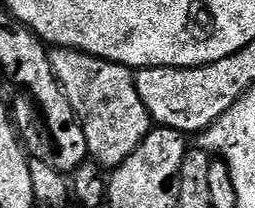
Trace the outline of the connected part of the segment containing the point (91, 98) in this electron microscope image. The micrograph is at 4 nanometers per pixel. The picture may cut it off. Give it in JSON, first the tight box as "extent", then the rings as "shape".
{"extent":[48,47,154,170],"shape":[[[56,47],[49,52],[48,58],[58,83],[63,87],[64,93],[70,99],[70,103],[82,123],[88,144],[89,158],[99,165],[103,165],[105,170],[115,169],[140,146],[146,139],[146,135],[154,128],[153,119],[146,111],[146,103],[142,103],[142,97],[138,95],[133,70],[126,65],[116,65],[113,61],[92,57],[88,53],[79,53],[77,49]]]}

